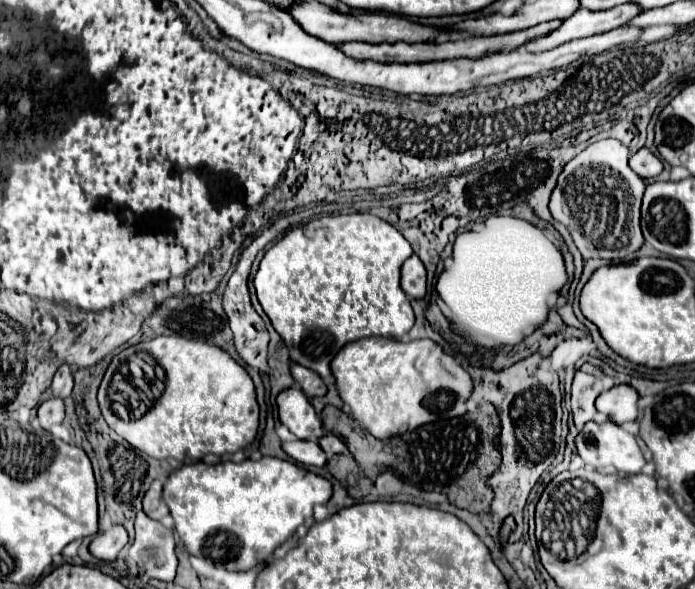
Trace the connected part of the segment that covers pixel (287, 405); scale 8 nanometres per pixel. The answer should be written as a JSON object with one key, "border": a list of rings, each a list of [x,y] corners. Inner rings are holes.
{"border":[[[297,385],[279,393],[277,407],[281,423],[287,425],[289,431],[299,439],[319,441],[325,435],[321,419],[317,417],[313,405]]]}

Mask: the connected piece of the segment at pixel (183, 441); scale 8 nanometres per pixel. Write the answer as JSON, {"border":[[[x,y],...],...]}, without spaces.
{"border":[[[179,335],[141,341],[115,355],[99,387],[99,405],[113,431],[155,459],[200,460],[207,454],[235,453],[251,445],[259,429],[259,405],[249,373],[223,349]]]}

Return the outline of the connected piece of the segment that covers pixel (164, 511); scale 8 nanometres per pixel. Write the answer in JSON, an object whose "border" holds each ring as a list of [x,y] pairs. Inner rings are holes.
{"border":[[[153,481],[153,485],[149,487],[149,491],[145,493],[143,499],[143,511],[151,517],[151,519],[163,519],[165,515],[169,515],[169,509],[161,497],[163,491],[163,481]]]}

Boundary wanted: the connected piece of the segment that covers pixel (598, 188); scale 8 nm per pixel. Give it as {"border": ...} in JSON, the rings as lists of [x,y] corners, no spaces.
{"border":[[[617,139],[595,141],[571,159],[559,175],[549,209],[553,219],[561,221],[571,231],[583,259],[625,261],[643,245],[639,217],[647,185],[627,165],[627,157],[629,149]]]}

